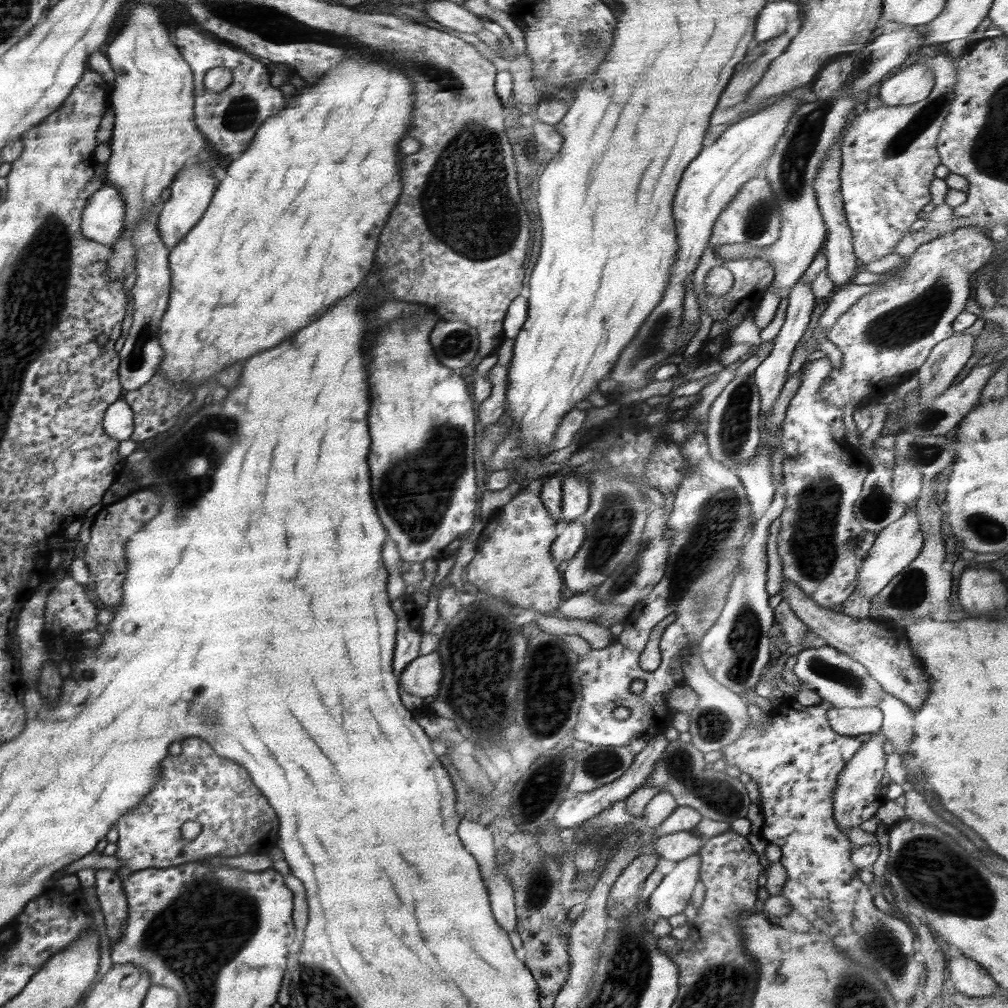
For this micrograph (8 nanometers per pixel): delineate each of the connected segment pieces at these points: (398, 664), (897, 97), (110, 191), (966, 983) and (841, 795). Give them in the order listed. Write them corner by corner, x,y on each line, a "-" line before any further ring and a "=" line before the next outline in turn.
404,594
392,601
392,610
397,618
398,630
392,666
393,672
400,682
400,673
404,671
406,665
420,656
423,608
415,603
410,594
=
915,61
881,84
879,98
886,106
910,105
924,100
934,86
934,72
=
104,184
86,203
81,228
90,240
109,247
125,232
127,205
121,189
=
959,953
948,956
949,980
954,988
968,997
985,998
995,996
1000,988
996,988
990,974
968,956
960,956
=
881,729
871,732
867,737
862,737
862,747
854,753
846,768
840,771
838,785
834,789
833,817
842,834
848,836
846,828
857,827
865,820
875,816
876,811
888,801
886,791
891,783
891,778
886,772
886,752
884,743
886,735

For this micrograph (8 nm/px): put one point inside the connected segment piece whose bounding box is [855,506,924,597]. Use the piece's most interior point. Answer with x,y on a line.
898,544

